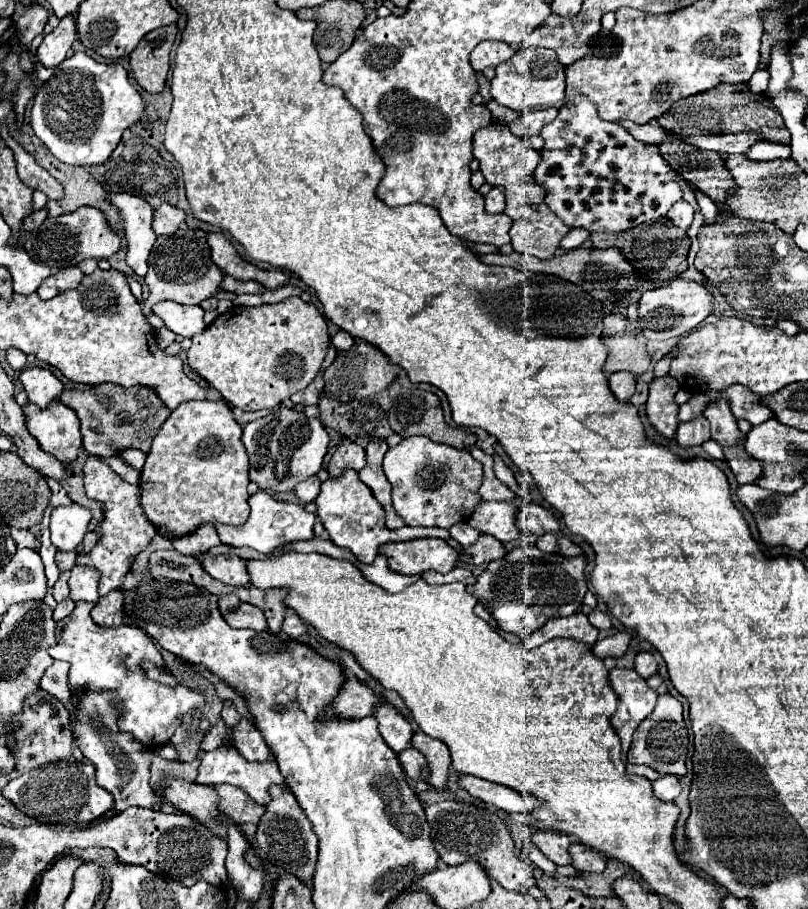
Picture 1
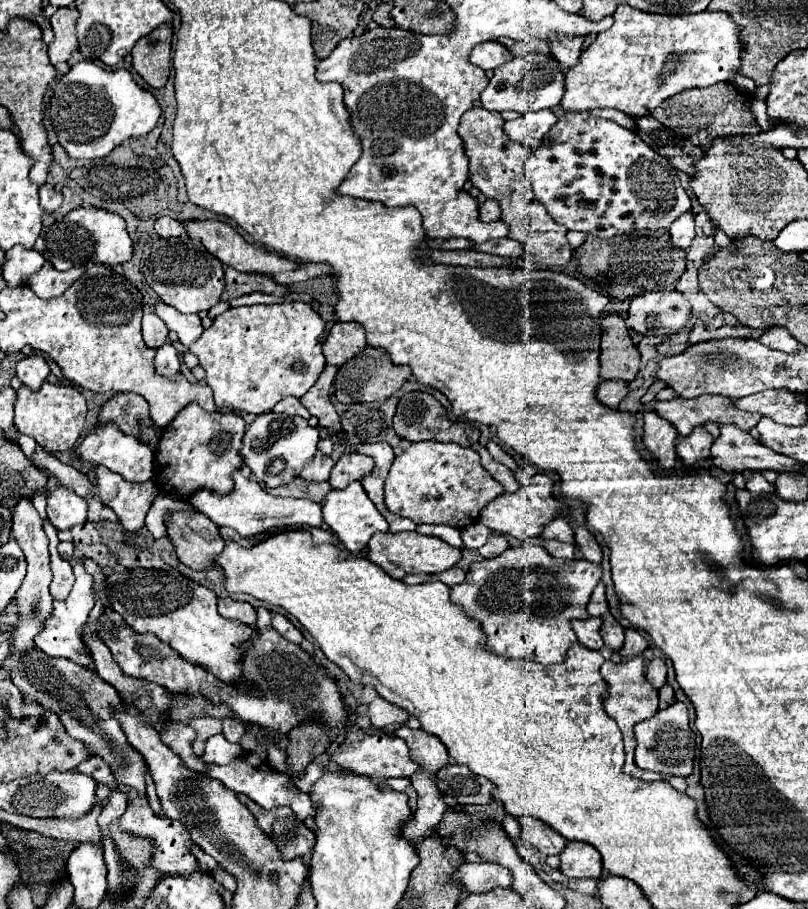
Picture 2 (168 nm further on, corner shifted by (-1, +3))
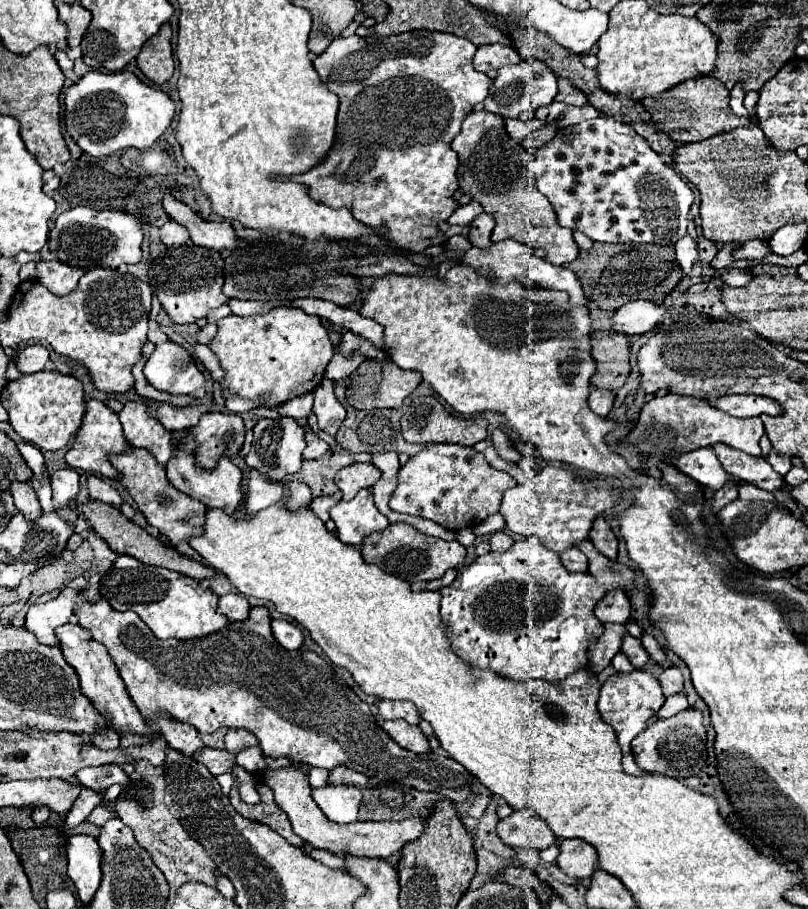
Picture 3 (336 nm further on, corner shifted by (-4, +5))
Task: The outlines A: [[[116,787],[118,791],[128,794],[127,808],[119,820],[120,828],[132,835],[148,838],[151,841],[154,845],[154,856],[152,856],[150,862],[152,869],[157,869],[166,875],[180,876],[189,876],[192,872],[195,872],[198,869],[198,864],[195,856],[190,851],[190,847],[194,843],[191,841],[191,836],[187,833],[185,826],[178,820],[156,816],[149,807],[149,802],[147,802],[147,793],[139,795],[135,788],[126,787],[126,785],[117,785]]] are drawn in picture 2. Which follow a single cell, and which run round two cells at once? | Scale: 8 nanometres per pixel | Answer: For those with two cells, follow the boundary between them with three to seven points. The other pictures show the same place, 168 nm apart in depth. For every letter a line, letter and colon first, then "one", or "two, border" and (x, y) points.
A: one

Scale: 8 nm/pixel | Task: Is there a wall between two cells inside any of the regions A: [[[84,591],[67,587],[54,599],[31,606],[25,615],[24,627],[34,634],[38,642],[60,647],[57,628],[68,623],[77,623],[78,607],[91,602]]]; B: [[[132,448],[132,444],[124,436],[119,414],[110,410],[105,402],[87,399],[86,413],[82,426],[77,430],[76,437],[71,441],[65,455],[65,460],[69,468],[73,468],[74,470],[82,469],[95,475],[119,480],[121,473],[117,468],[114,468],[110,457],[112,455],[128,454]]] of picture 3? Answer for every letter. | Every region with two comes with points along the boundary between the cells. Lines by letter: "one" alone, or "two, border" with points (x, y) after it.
A: one
B: one

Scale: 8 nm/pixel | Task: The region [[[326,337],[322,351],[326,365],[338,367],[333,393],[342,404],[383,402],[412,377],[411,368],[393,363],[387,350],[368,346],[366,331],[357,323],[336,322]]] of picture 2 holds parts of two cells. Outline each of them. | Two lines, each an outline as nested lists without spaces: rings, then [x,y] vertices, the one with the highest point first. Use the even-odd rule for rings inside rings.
[[[336,322],[326,337],[322,351],[330,366],[343,366],[368,347],[366,331],[353,322]]]
[[[368,346],[361,354],[338,367],[333,393],[342,404],[383,402],[394,396],[393,394],[400,390],[410,377],[411,368],[393,363],[387,350]]]

